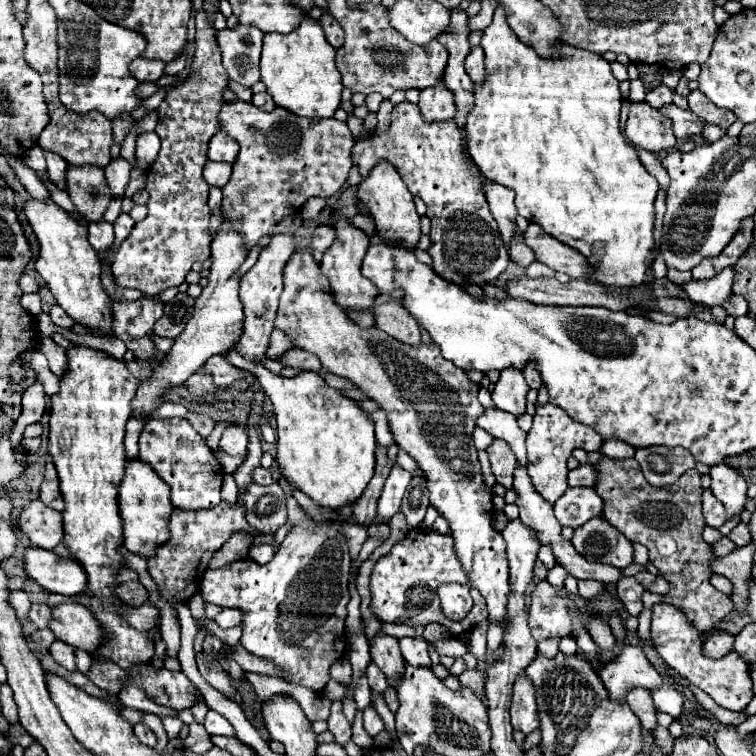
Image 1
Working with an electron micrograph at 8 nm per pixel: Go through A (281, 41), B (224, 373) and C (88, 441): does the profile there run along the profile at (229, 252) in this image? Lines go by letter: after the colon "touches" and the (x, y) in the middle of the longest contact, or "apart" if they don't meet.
A: apart
B: touches (207, 359)
C: touches (132, 399)

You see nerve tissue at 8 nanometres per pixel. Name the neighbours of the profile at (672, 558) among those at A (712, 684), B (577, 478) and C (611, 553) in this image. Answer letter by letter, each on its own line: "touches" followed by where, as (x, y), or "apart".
A: touches (686, 617)
B: touches (596, 475)
C: touches (617, 529)

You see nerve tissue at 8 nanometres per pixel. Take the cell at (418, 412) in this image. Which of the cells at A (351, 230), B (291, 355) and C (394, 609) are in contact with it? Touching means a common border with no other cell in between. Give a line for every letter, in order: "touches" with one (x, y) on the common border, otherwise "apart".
A: touches (329, 287)
B: touches (312, 353)
C: touches (458, 559)

